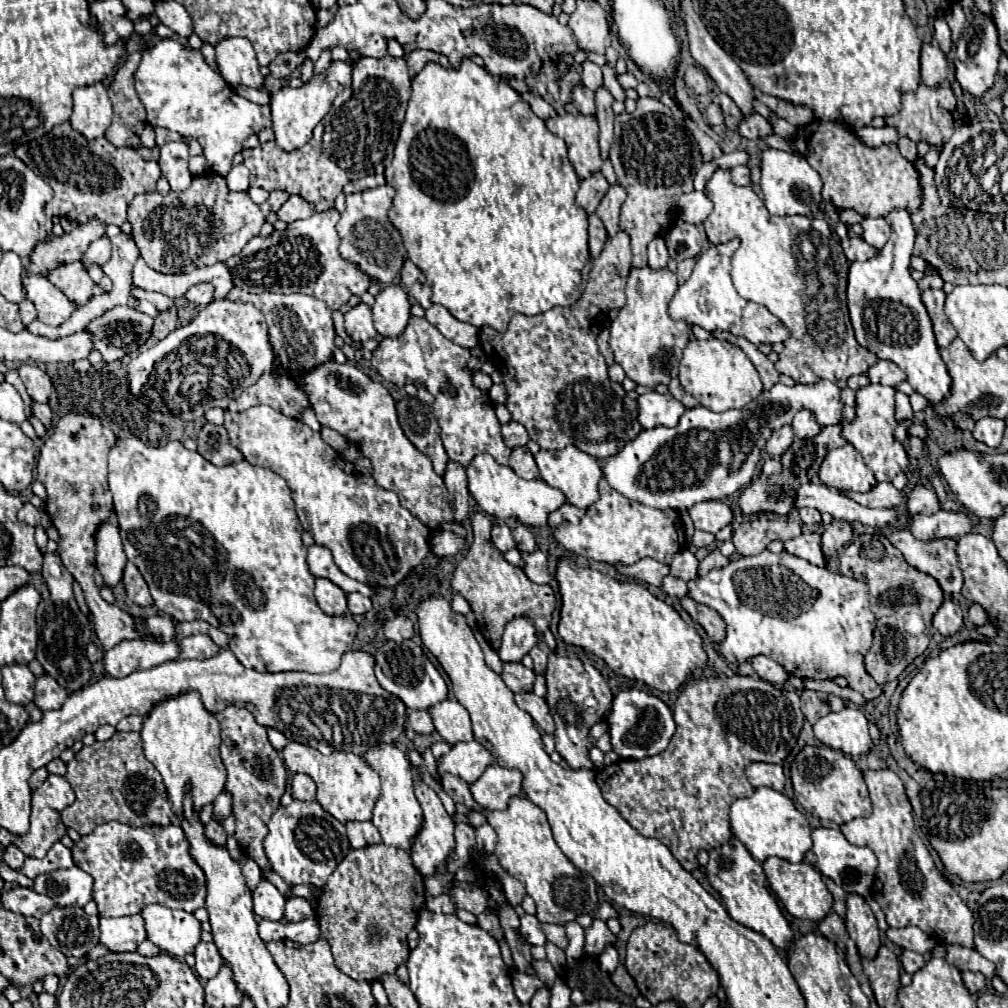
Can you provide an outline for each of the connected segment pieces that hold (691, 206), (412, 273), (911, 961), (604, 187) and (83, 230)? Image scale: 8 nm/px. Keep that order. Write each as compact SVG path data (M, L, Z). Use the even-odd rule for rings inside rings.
M688 192L680 196L678 208L680 208L680 218L684 222L702 224L712 212L712 202L704 192Z
M404 260L400 276L402 276L402 286L406 288L406 292L410 296L414 296L416 302L422 308L430 308L432 306L432 302L430 302L430 286L426 284L426 278L420 272L420 268L416 264L412 264L410 260Z
M902 950L900 954L900 962L902 962L902 968L908 972L908 974L914 974L916 970L920 970L926 960L922 954L916 954L916 952L910 952L910 950Z
M596 172L594 176L590 176L590 178L580 182L580 190L576 194L576 204L586 214L594 214L598 204L600 204L600 200L602 200L602 196L608 192L608 186L610 184L606 182L606 178L600 172Z
M90 220L88 224L80 224L78 230L72 230L62 236L48 236L36 244L28 258L26 270L32 274L48 274L52 266L60 266L64 262L76 262L86 252L90 242L104 236L106 224L100 220Z

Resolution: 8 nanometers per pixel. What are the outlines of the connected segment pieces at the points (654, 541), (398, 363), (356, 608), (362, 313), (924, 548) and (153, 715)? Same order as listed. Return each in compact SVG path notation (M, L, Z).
M602 478L598 482L598 492L600 498L586 510L586 516L578 524L568 524L562 522L556 528L552 528L552 536L570 552L592 558L598 562L608 562L608 564L636 564L642 558L656 558L658 562L670 564L672 556L680 552L686 546L686 538L682 532L682 526L678 520L670 518L680 518L676 510L656 510L638 502L628 500L620 492L616 492L608 482Z
M410 316L410 322L402 336L394 340L384 338L378 344L372 356L372 366L380 372L384 380L396 386L414 382L434 394L434 416L440 424L440 436L450 460L466 466L476 454L488 452L498 464L508 464L512 450L502 442L500 422L494 414L488 392L482 392L472 384L472 370L466 364L468 360L468 348L444 338L438 328L434 328L426 318Z
M360 592L348 594L348 612L350 614L366 614L368 610L372 610L372 602L368 596L362 596Z
M358 304L344 314L344 328L354 342L364 342L378 334L372 324L372 310L366 304Z
M908 528L892 530L888 540L904 554L906 562L938 580L946 594L958 594L962 588L962 572L958 568L956 540L918 542Z
M186 692L156 704L146 716L140 734L144 740L144 754L162 774L172 812L178 818L182 818L182 798L186 792L192 794L194 812L200 812L224 790L226 770L220 758L220 724L216 716L204 708L198 692Z

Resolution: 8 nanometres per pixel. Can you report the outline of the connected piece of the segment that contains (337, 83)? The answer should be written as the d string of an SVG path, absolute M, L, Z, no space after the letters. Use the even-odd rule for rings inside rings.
M332 62L324 74L322 84L320 84L320 74L318 74L318 76L312 76L312 80L300 88L284 86L278 92L274 92L270 108L272 108L272 130L276 136L278 148L282 148L284 152L294 152L300 146L304 146L312 138L314 126L328 114L334 98L350 84L352 84L352 66L344 62Z

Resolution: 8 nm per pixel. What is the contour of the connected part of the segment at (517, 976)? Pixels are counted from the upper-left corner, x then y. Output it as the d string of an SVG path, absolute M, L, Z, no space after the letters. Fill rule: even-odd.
M512 972L512 984L516 990L516 996L521 1003L529 1003L538 988L542 988L542 980L540 978L532 978L524 972Z

